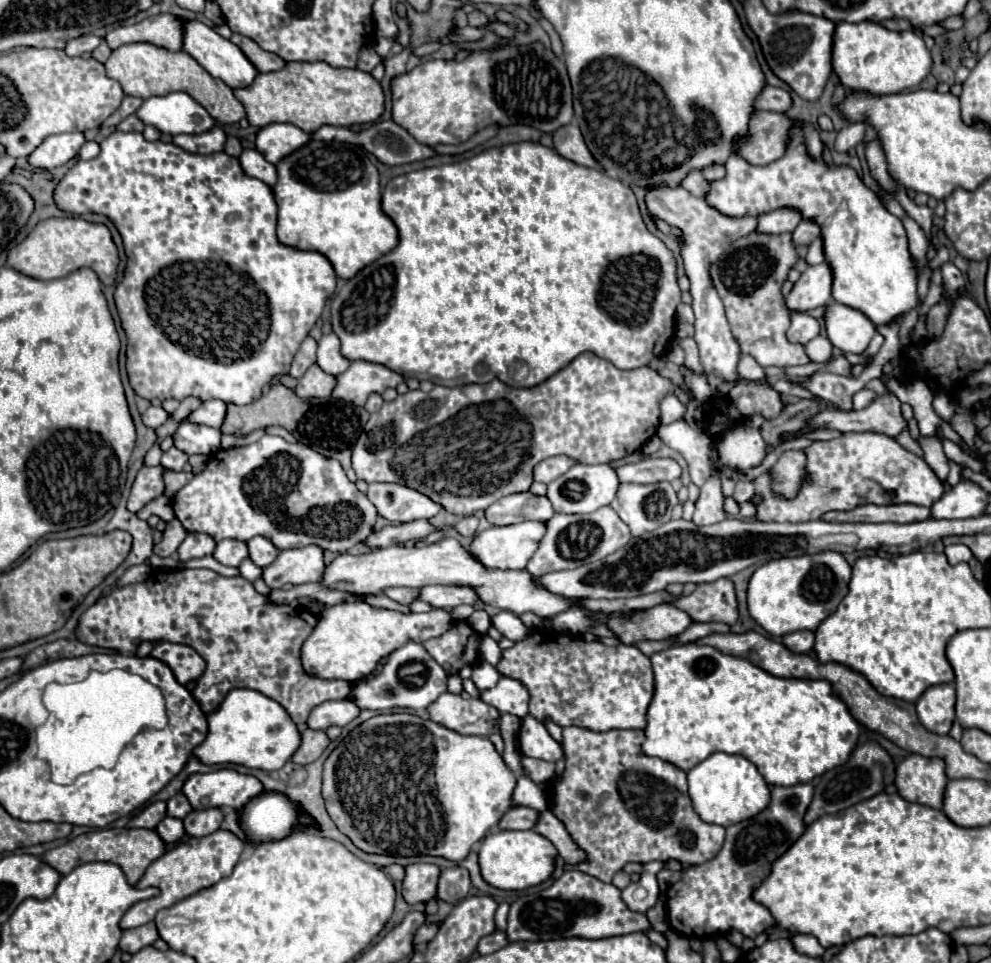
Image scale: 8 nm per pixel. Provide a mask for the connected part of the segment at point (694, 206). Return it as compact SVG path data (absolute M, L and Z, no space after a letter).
M666 183L654 185L646 191L646 207L654 217L666 221L670 227L680 231L680 241L678 241L680 255L684 261L684 271L690 279L692 309L696 315L694 341L698 345L700 363L702 363L704 371L706 373L714 371L728 381L738 381L740 377L736 373L736 365L740 359L740 347L730 333L724 305L722 305L718 293L714 293L714 283L710 281L710 265L714 265L714 261L718 261L718 257L722 257L722 253L726 251L726 245L730 245L730 241L736 241L738 237L744 237L746 233L752 233L756 229L756 217L740 217L740 219L726 217L726 215L718 213L716 209L712 209L704 199L690 195L686 189L682 189L682 185L670 187Z

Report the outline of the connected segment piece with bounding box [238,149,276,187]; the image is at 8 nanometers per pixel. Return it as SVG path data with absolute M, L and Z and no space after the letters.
M244 149L238 159L246 175L264 181L270 187L276 183L276 167L268 163L256 149Z

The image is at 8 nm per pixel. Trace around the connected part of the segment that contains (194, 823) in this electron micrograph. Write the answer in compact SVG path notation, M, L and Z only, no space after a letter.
M202 809L202 811L190 811L184 817L184 829L190 837L204 837L220 829L222 823L222 811L220 809Z

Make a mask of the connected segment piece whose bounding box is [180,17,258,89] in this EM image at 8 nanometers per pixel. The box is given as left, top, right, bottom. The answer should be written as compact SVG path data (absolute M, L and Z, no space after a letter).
M180 17L180 21L182 21L182 31L184 31L184 37L182 37L182 51L184 53L188 53L190 57L194 57L212 77L222 79L232 89L246 87L246 85L252 83L252 79L256 77L258 71L254 69L254 65L246 59L246 55L234 43L230 43L224 37L220 37L212 27L204 25L198 19Z

